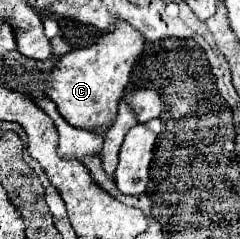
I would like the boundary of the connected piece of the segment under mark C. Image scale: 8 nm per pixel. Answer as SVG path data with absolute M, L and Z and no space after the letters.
M116 20L114 30L100 36L96 44L72 50L62 56L54 64L48 98L56 104L64 120L76 128L104 134L106 128L114 122L112 118L116 118L118 102L130 80L130 72L144 50L144 44L146 40L138 30L132 30L128 22Z

